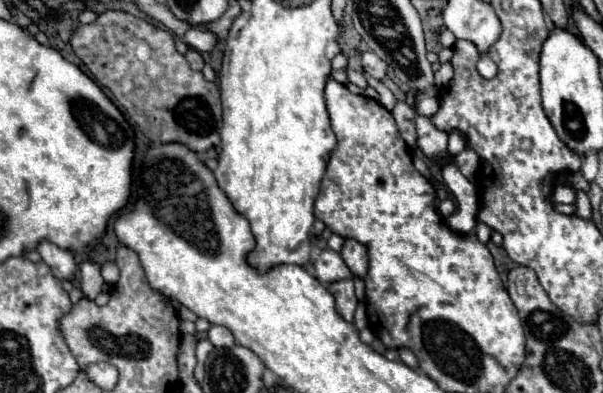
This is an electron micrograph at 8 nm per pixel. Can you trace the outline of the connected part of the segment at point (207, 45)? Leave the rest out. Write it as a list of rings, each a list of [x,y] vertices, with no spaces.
[[[192,27],[190,31],[186,31],[186,35],[182,37],[184,43],[188,43],[192,49],[200,51],[200,53],[206,53],[206,51],[212,51],[218,43],[218,35],[208,31],[208,29],[200,29],[200,27]]]

